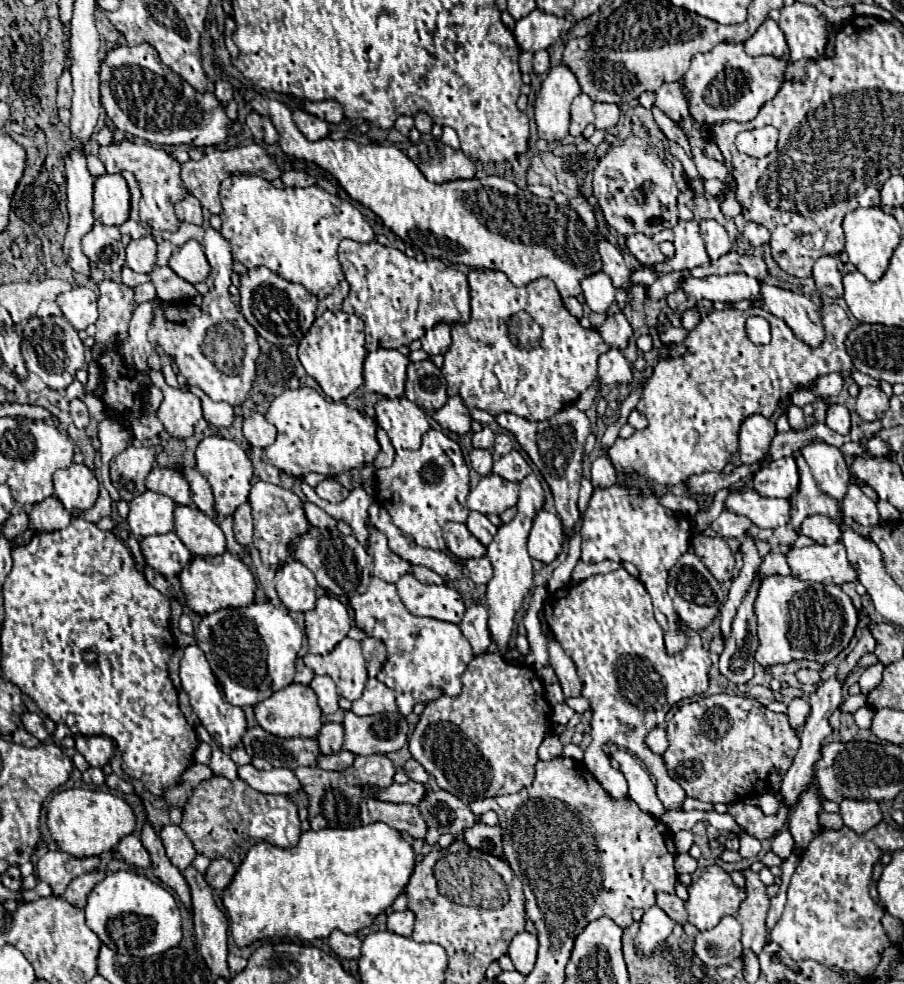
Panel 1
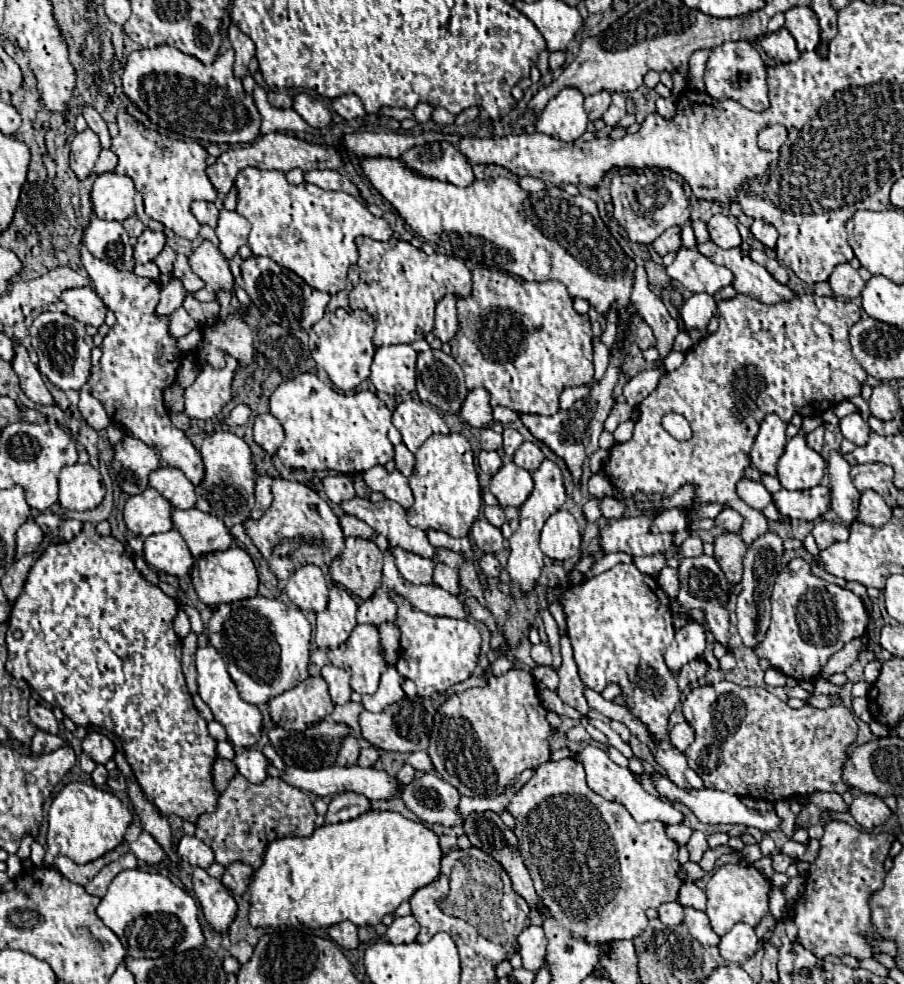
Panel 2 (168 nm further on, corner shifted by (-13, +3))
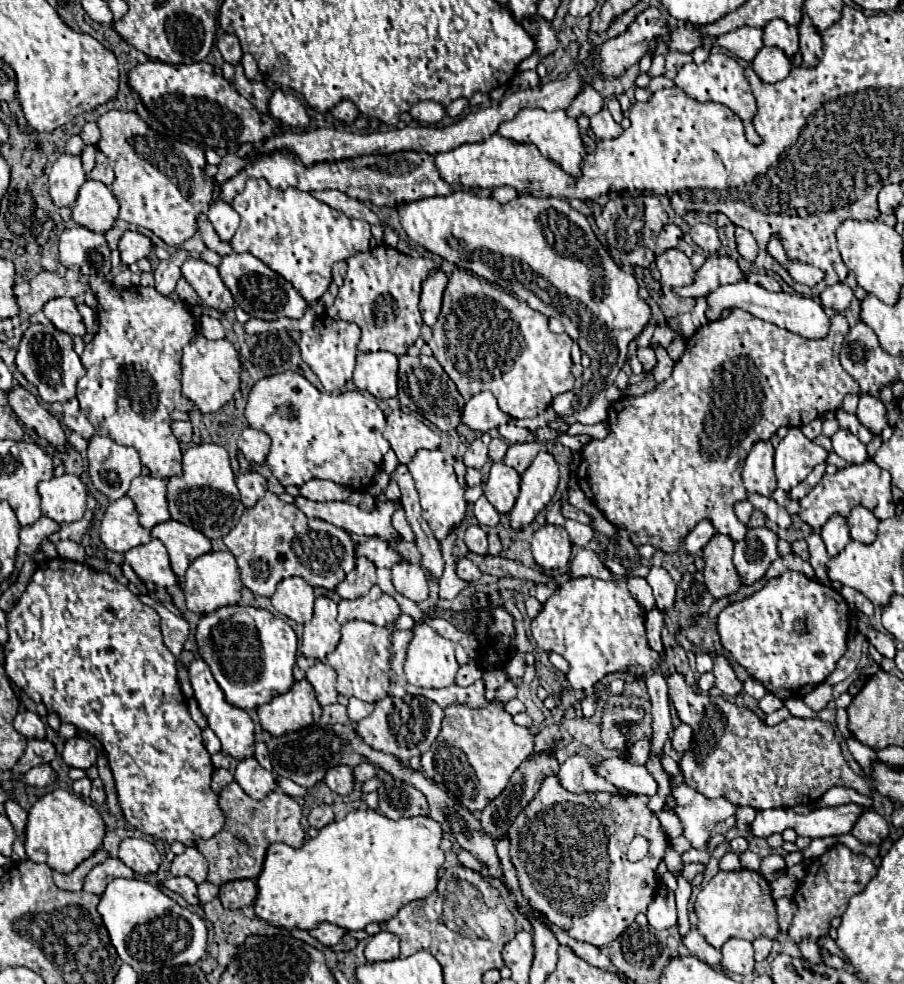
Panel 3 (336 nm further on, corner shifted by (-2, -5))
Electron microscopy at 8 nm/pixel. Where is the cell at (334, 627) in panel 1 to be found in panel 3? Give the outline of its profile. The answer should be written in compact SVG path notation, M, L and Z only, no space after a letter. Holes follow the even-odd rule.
M318 597L314 605L314 617L304 625L300 651L306 657L324 659L332 653L340 641L340 623L336 621L338 605L328 597Z

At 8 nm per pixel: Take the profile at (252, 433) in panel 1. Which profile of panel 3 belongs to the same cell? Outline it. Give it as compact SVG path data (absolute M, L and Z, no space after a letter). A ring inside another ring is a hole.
M246 427L238 437L238 449L244 453L248 461L262 465L270 451L270 437L258 429Z

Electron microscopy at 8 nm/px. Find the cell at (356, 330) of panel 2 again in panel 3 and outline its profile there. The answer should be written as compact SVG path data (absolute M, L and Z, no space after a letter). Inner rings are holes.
M322 315L314 321L314 327L302 333L300 339L300 353L304 363L318 375L326 391L340 391L352 381L354 365L356 365L356 345L360 341L360 329L356 323L348 323L342 319L332 319Z

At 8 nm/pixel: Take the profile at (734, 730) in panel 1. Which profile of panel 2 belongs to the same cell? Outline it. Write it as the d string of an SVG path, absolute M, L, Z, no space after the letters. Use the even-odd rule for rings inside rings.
M719 681L715 685L703 685L703 687L695 687L687 699L683 701L683 713L685 713L685 719L687 723L695 729L695 741L689 745L689 753L685 751L687 755L687 761L689 761L689 767L705 781L705 787L709 789L719 789L719 791L725 791L725 793L731 793L731 795L737 795L737 797L751 797L751 799L763 799L763 801L769 801L769 803L777 803L777 801L785 801L789 797L803 797L803 795L811 795L815 791L835 791L835 793L845 793L849 791L849 785L843 783L841 775L843 775L843 763L847 761L847 747L855 741L857 737L857 723L853 719L853 713L843 707L843 705L831 705L829 709L817 709L813 705L803 705L801 709L791 709L787 703L783 703L781 699L777 699L773 693L769 693L767 689L753 689L753 687L741 687L741 685L735 685L731 681ZM709 755L717 755L717 767L709 767Z

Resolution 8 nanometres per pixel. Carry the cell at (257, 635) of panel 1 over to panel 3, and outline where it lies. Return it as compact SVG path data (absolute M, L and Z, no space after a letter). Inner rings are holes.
M232 605L222 607L210 615L204 615L196 629L196 643L200 657L206 661L214 679L222 687L226 701L238 709L254 709L264 703L270 703L276 695L286 693L294 685L292 669L296 665L296 649L298 649L296 633L284 619L272 615L266 609Z

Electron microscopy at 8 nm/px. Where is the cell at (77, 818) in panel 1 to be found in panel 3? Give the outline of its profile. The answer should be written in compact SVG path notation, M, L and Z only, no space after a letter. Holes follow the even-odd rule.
M56 789L52 793L46 793L32 805L28 813L24 845L30 861L34 863L46 861L58 873L72 873L82 861L92 857L102 847L104 835L106 825L102 813L94 805L84 803L84 799L78 797L76 793Z

